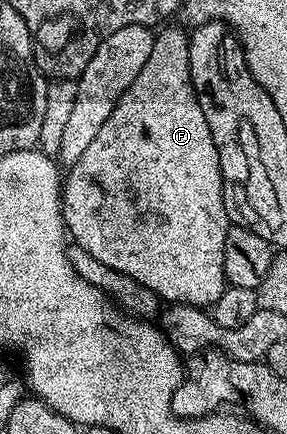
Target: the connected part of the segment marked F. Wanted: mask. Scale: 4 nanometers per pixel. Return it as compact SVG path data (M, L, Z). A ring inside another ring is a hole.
M171 26L158 31L145 68L141 68L109 120L101 124L101 132L93 136L89 148L81 152L81 158L62 179L63 224L70 241L85 248L93 260L133 276L133 280L159 295L164 303L211 308L225 289L223 249L229 207L223 193L219 153L191 83L190 44L186 29Z

